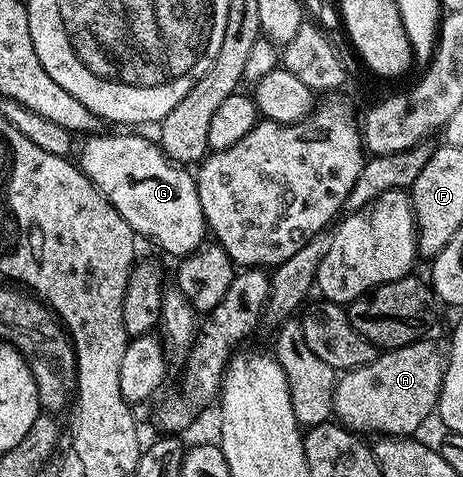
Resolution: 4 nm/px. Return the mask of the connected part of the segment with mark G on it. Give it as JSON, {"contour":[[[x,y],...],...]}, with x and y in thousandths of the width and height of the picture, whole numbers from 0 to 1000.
{"contour":[[[199,281],[173,310],[168,350],[190,377],[227,415],[272,457],[272,465],[296,497],[339,512],[354,528],[365,528],[378,541],[413,535],[432,512],[445,503],[445,472],[436,449],[436,423],[428,415],[423,371],[404,350],[374,344],[343,300],[317,294],[311,285],[225,285]]]}

